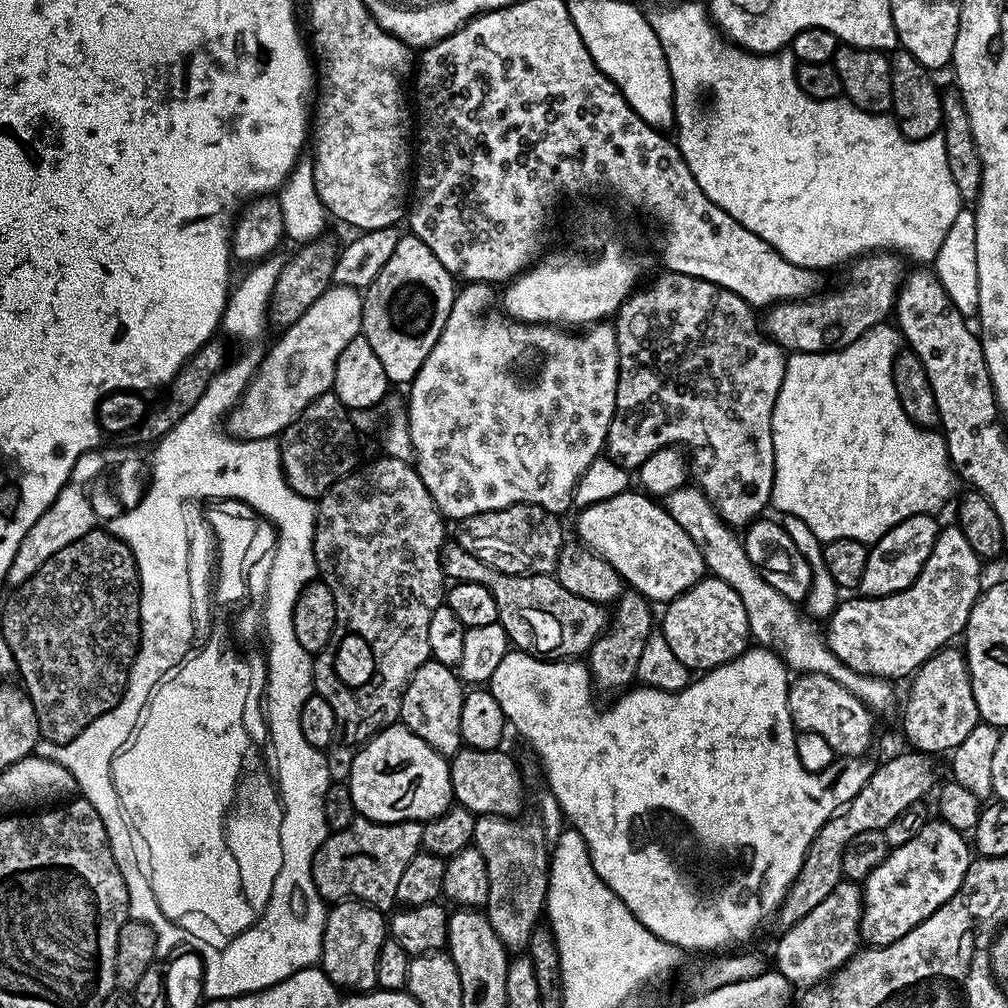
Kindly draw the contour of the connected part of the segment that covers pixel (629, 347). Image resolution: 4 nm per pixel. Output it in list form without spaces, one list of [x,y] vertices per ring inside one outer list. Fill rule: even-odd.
[[[705,280],[680,283],[684,284],[652,284],[649,288],[642,289],[643,287],[641,287],[639,290],[633,291],[614,317],[618,354],[620,355],[620,377],[616,391],[614,418],[608,427],[606,456],[620,468],[636,470],[639,469],[642,462],[646,462],[646,458],[650,458],[650,454],[654,454],[658,450],[689,444],[692,447],[690,464],[694,469],[694,476],[696,472],[697,481],[695,480],[695,483],[703,489],[725,523],[731,526],[738,526],[738,524],[747,526],[763,513],[760,511],[764,507],[769,507],[772,499],[772,476],[776,473],[772,415],[774,414],[774,406],[778,402],[778,394],[782,390],[786,352],[775,340],[765,338],[762,334],[760,337],[756,330],[756,320],[752,317],[754,309],[741,296],[735,296],[733,292],[728,292],[726,289]]]

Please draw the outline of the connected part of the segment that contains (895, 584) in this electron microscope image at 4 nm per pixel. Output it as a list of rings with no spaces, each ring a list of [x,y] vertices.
[[[932,514],[911,516],[896,524],[881,540],[875,541],[868,549],[866,570],[862,574],[859,591],[866,596],[893,596],[896,592],[906,590],[918,578],[924,569],[926,558],[934,550],[938,531],[937,517]]]

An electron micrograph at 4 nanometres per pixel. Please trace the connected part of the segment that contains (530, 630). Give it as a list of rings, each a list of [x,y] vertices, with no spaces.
[[[455,542],[445,543],[440,561],[449,581],[478,582],[494,594],[500,615],[498,622],[506,630],[513,649],[549,660],[580,658],[590,652],[592,644],[605,631],[605,609],[601,605],[591,604],[586,598],[570,594],[566,586],[558,583],[555,575],[509,574],[482,562]]]

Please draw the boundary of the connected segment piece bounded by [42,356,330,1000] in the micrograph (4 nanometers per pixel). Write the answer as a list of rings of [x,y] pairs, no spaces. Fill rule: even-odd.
[[[244,356],[241,360],[236,360],[231,364],[232,361],[217,372],[216,377],[209,382],[202,394],[202,398],[198,398],[194,410],[190,410],[190,414],[186,414],[186,418],[182,418],[177,422],[172,427],[172,431],[167,432],[155,445],[156,461],[152,464],[152,492],[146,493],[141,498],[140,505],[137,508],[130,509],[129,507],[123,515],[117,517],[114,521],[114,532],[124,542],[132,544],[136,549],[136,555],[140,559],[141,572],[144,577],[144,593],[146,593],[144,595],[144,608],[148,608],[148,612],[144,612],[144,616],[164,616],[164,612],[160,612],[160,604],[164,604],[164,600],[168,600],[168,604],[172,604],[172,608],[176,608],[176,612],[168,612],[168,616],[193,617],[193,603],[190,593],[189,539],[186,538],[188,527],[185,525],[184,511],[179,510],[178,502],[183,502],[186,497],[198,502],[198,508],[206,510],[208,520],[210,520],[212,506],[222,504],[222,498],[226,497],[246,502],[247,505],[252,502],[254,507],[258,506],[262,512],[268,514],[266,522],[276,528],[276,539],[278,540],[276,546],[270,546],[266,552],[270,556],[270,562],[274,562],[274,566],[267,566],[266,574],[268,574],[268,577],[264,582],[264,594],[266,594],[266,598],[270,602],[270,610],[264,610],[256,618],[255,622],[249,622],[248,624],[248,628],[258,628],[258,651],[260,651],[261,657],[239,656],[231,643],[212,644],[210,642],[207,650],[202,650],[201,653],[204,655],[204,664],[208,664],[208,676],[204,676],[204,680],[208,680],[208,684],[212,684],[212,688],[220,688],[220,684],[224,684],[224,688],[244,688],[244,704],[240,704],[240,700],[236,700],[236,704],[228,704],[228,696],[224,696],[224,700],[220,700],[220,712],[228,712],[228,708],[236,708],[236,712],[240,712],[240,708],[244,708],[244,712],[256,712],[261,709],[264,713],[258,723],[268,723],[266,734],[274,732],[279,764],[276,782],[282,805],[276,808],[276,800],[256,800],[256,796],[264,796],[264,788],[268,788],[268,782],[270,781],[264,780],[265,772],[260,772],[260,759],[256,756],[256,736],[250,740],[244,730],[242,732],[222,734],[222,732],[216,730],[214,724],[210,724],[202,716],[176,716],[178,712],[180,714],[190,714],[190,712],[204,712],[204,710],[194,710],[192,706],[188,706],[188,698],[182,696],[180,690],[176,690],[178,692],[176,694],[174,690],[170,690],[172,686],[166,686],[172,669],[169,664],[166,666],[156,664],[152,672],[144,672],[144,668],[140,668],[140,664],[137,663],[136,676],[128,678],[128,688],[125,690],[123,698],[111,710],[106,714],[102,714],[94,722],[90,722],[90,726],[86,726],[86,730],[82,730],[82,734],[78,734],[78,738],[74,738],[65,744],[45,743],[42,748],[43,755],[47,756],[49,760],[57,760],[59,764],[66,766],[66,770],[70,770],[70,774],[76,779],[79,795],[88,800],[90,806],[94,806],[94,810],[98,810],[98,818],[102,818],[102,826],[108,835],[114,858],[118,862],[118,870],[126,882],[128,911],[131,919],[146,922],[155,930],[157,953],[164,954],[164,952],[168,952],[167,954],[172,954],[183,946],[185,949],[197,952],[200,955],[200,959],[204,962],[204,994],[208,1000],[227,1000],[230,996],[244,996],[248,992],[261,992],[263,988],[269,988],[272,984],[277,984],[278,981],[294,975],[300,968],[313,967],[319,961],[322,934],[324,933],[326,901],[318,894],[318,890],[314,886],[312,863],[314,862],[314,854],[320,848],[320,843],[330,834],[328,816],[324,813],[324,799],[327,798],[328,787],[330,787],[328,758],[321,749],[310,746],[310,742],[306,742],[306,738],[302,738],[302,726],[300,725],[302,706],[306,702],[306,698],[313,695],[314,692],[312,686],[313,657],[306,650],[302,650],[298,637],[294,635],[294,606],[298,602],[298,596],[302,589],[317,579],[318,576],[314,546],[312,545],[314,530],[316,529],[316,504],[304,496],[298,495],[288,485],[288,480],[282,475],[280,467],[280,445],[275,439],[237,440],[235,436],[225,431],[226,417],[239,404],[240,397],[247,390],[248,383],[252,380],[258,367],[258,360],[257,357]],[[282,852],[286,852],[284,868],[282,868],[282,874],[277,874],[276,868],[280,868],[280,855],[282,855]],[[252,860],[260,860],[260,868],[252,868]]]

